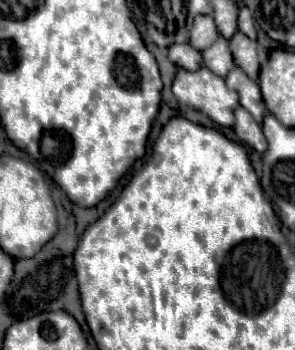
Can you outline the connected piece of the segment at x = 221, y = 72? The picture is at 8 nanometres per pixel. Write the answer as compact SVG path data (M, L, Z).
M218 36L218 40L202 52L202 58L204 58L204 66L222 78L234 68L234 60L232 60L232 52L228 48L228 40L222 36Z

